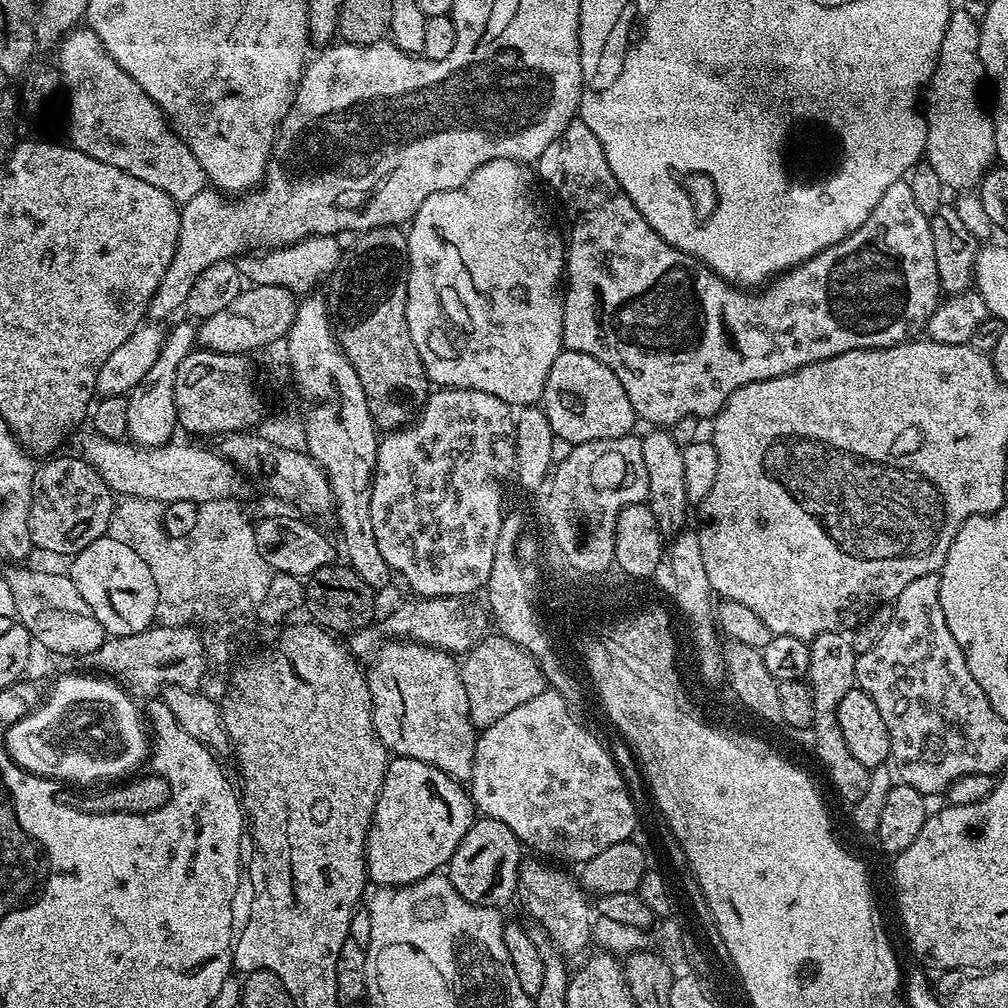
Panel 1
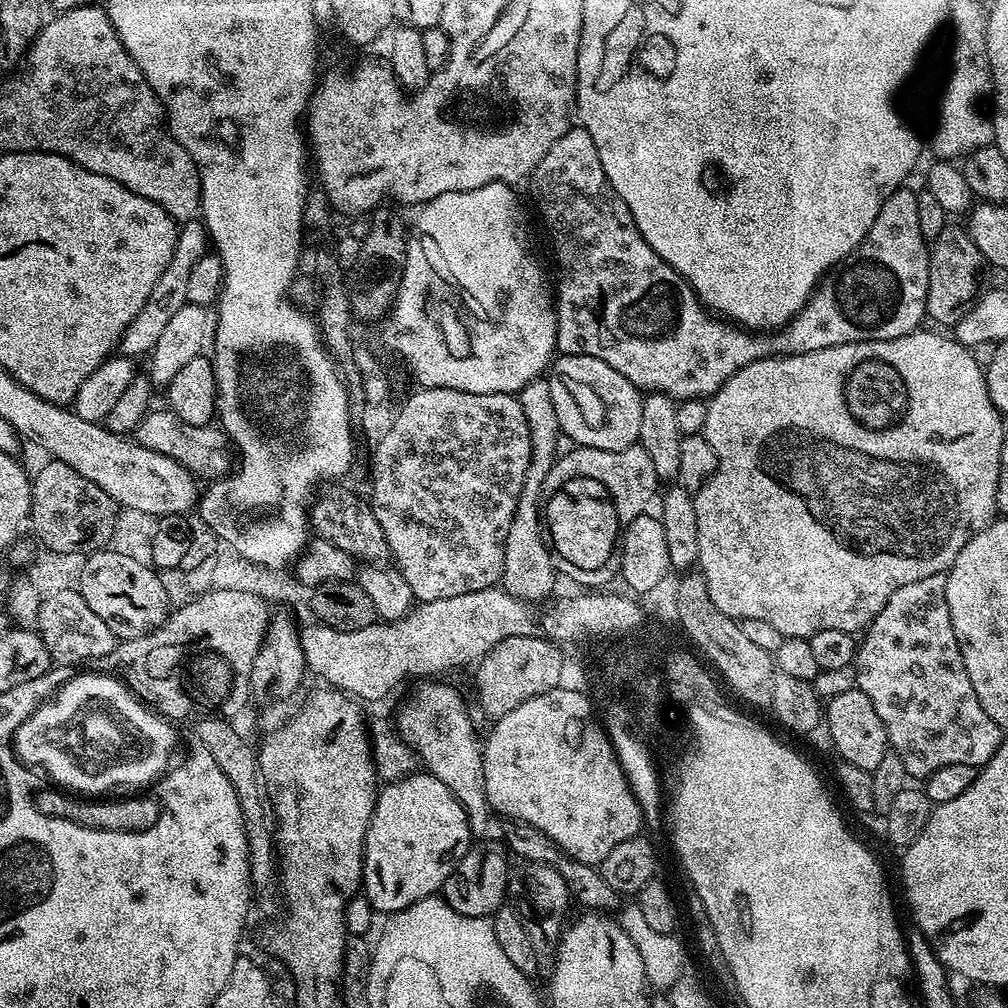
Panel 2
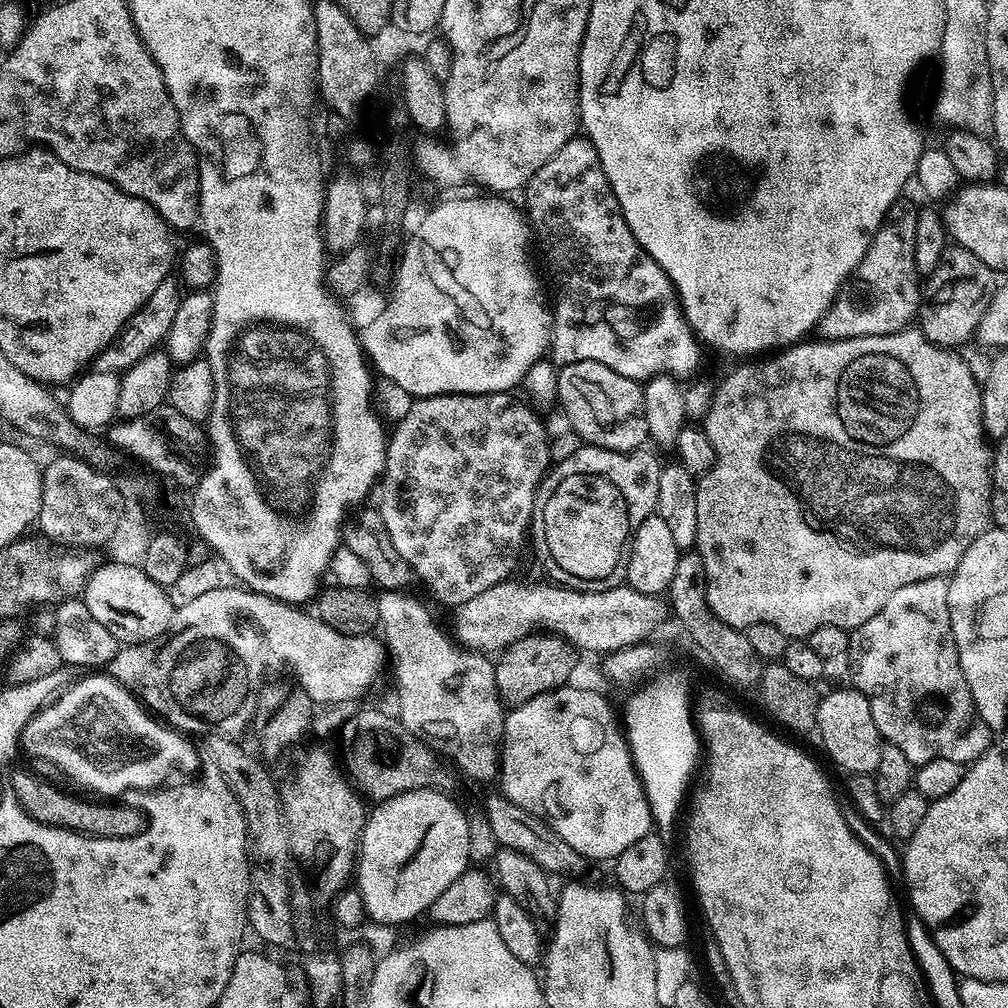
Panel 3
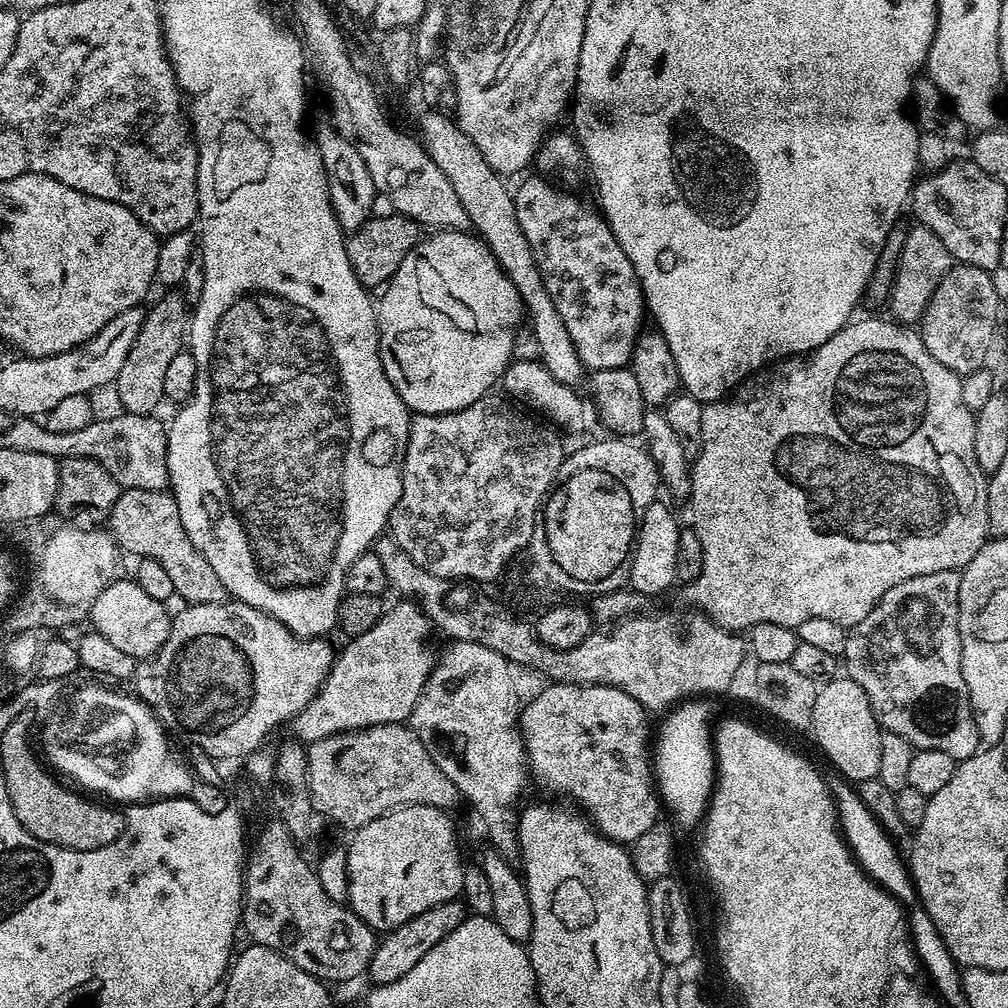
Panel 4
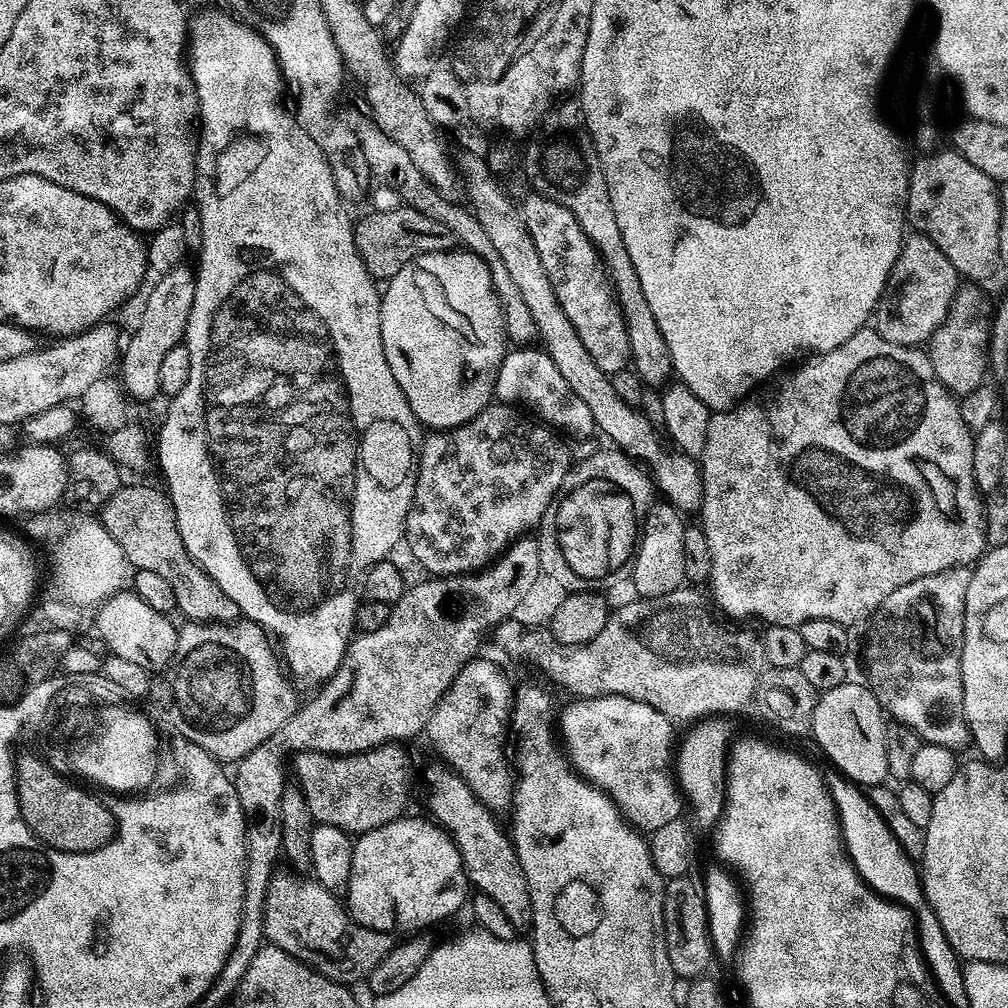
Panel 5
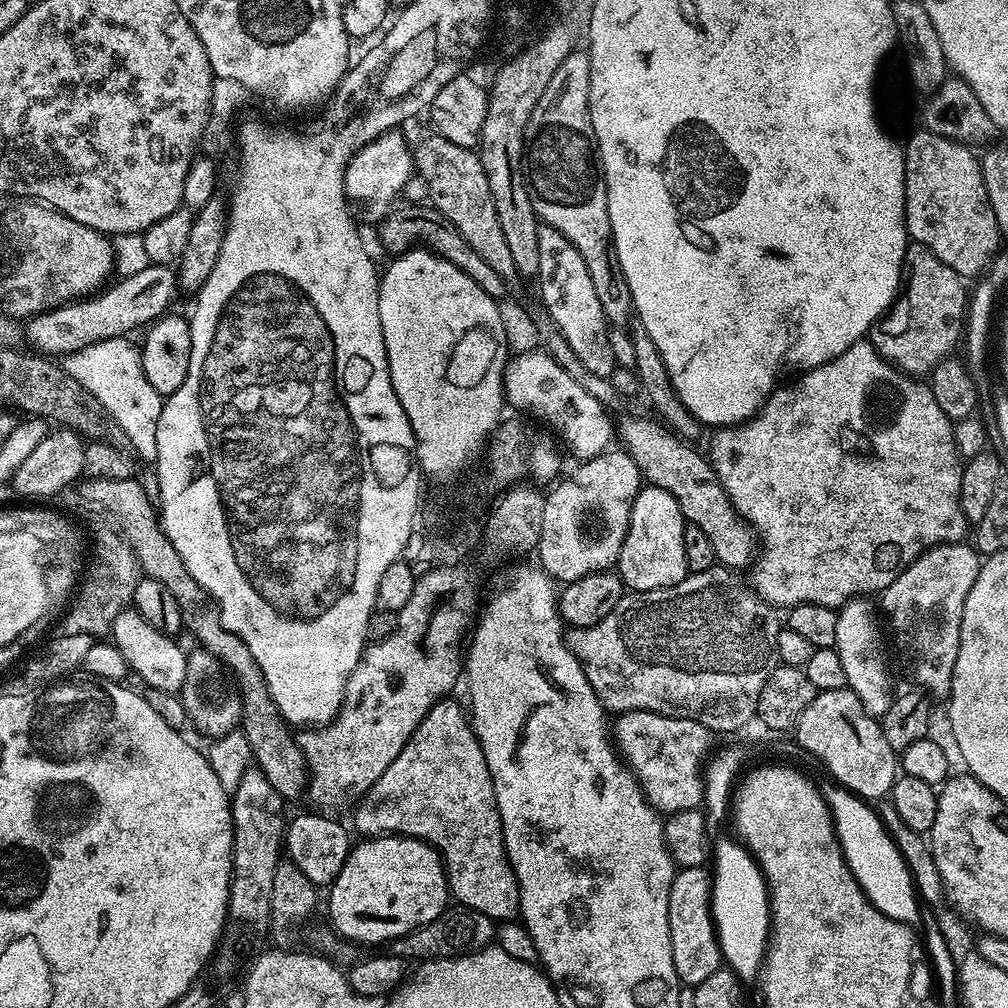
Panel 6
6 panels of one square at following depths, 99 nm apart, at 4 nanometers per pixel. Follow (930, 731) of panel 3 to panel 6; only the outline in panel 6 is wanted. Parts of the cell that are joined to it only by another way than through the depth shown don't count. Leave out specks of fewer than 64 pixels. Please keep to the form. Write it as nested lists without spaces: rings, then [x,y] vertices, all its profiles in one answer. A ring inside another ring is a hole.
[[[971,543],[939,544],[930,548],[910,565],[890,586],[885,588],[879,597],[884,612],[888,615],[888,624],[892,627],[892,636],[896,644],[912,659],[912,672],[921,689],[929,693],[937,692],[941,698],[949,695],[952,686],[952,671],[960,649],[960,627],[966,606],[966,594],[970,594],[970,586],[974,586],[974,578],[978,578],[978,570],[982,557]]]

